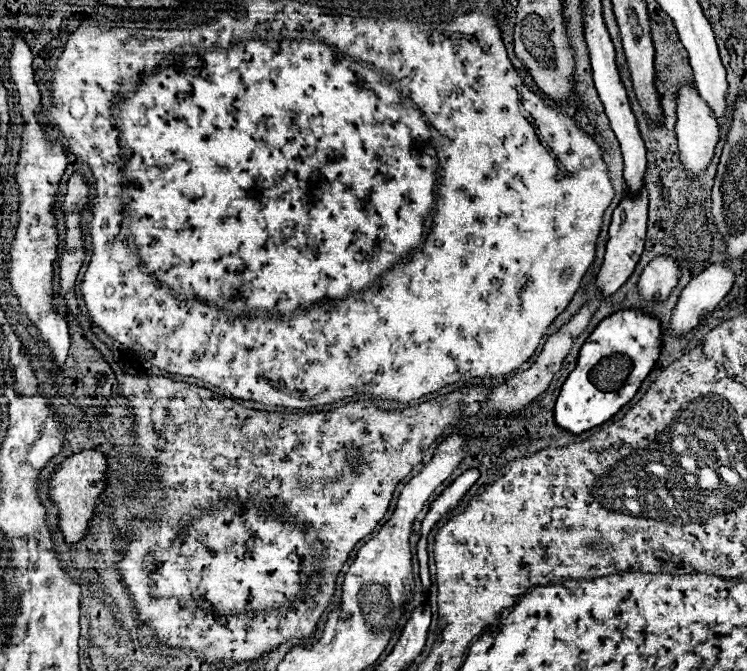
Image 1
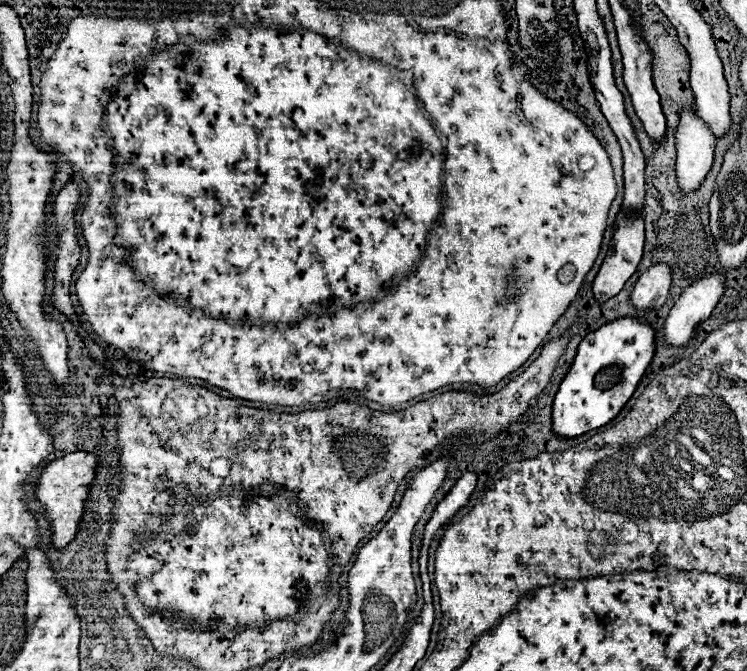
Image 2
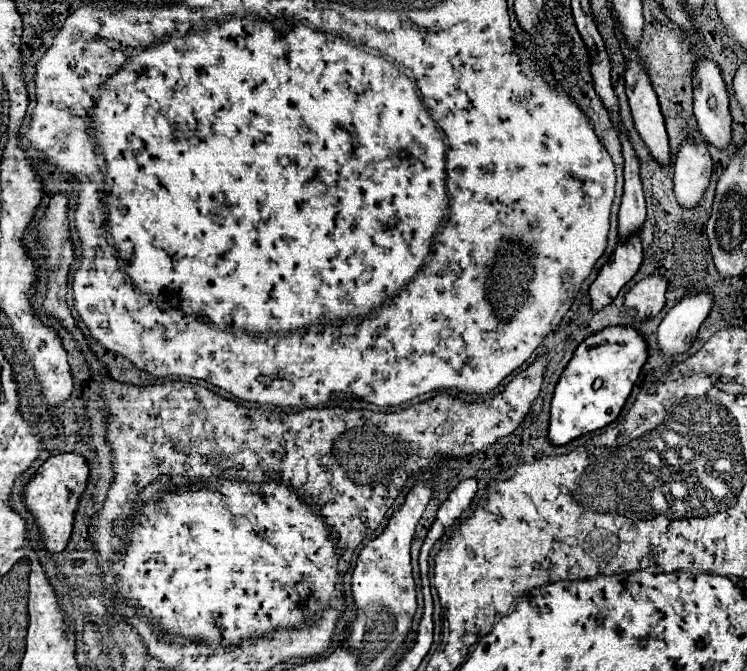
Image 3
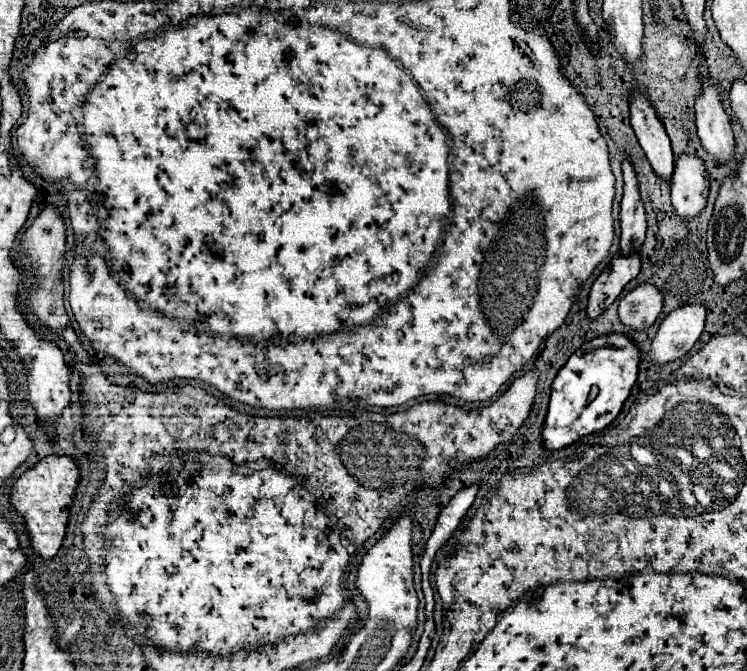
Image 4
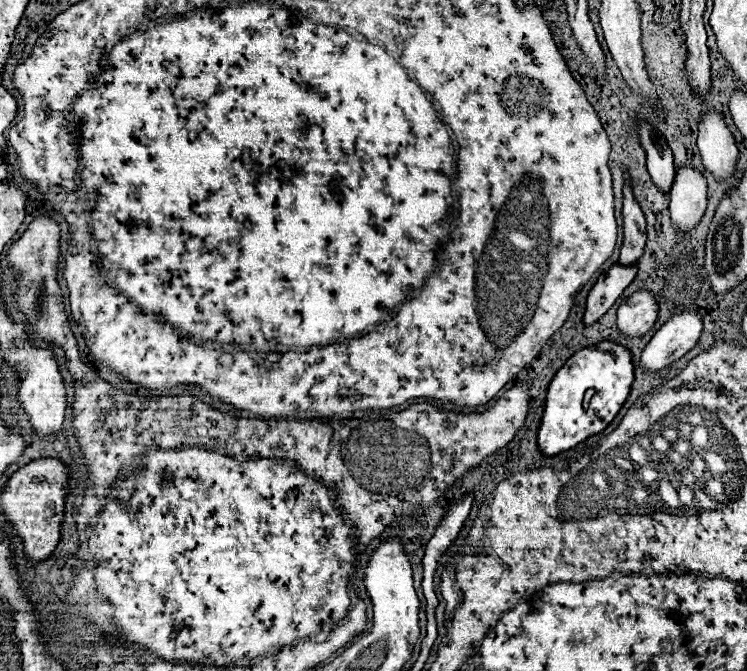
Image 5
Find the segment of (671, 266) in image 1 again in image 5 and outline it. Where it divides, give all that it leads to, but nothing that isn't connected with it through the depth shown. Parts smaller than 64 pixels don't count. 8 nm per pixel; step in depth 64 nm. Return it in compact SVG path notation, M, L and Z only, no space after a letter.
M648 290L634 292L618 308L618 328L626 336L646 334L654 326L656 318L658 318L658 302L654 294Z

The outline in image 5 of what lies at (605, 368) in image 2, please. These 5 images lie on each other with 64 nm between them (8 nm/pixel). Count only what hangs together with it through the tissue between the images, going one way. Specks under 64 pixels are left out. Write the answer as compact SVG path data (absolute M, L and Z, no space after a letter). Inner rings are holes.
M602 340L596 342L594 346L578 350L556 372L554 380L548 386L546 410L538 430L538 448L546 456L552 456L576 446L578 442L584 442L588 436L602 432L626 402L632 382L634 382L634 364L632 364L632 352L626 346ZM588 390L594 390L596 394L592 396L588 408L584 408L582 402Z

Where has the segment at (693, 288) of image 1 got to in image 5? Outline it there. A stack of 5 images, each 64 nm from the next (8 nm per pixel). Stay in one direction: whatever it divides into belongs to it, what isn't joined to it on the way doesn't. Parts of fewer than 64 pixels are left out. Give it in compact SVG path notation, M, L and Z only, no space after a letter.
M684 310L674 314L668 322L656 330L648 346L640 356L640 364L646 370L662 370L668 364L682 358L698 344L702 332L702 314L696 310Z

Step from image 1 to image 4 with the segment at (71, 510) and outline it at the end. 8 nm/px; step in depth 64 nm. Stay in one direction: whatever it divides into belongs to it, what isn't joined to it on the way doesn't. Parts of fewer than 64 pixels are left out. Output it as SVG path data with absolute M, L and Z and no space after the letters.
M46 456L32 470L24 472L12 486L12 506L26 522L32 548L42 556L56 556L68 528L68 512L80 484L80 466L72 456Z

